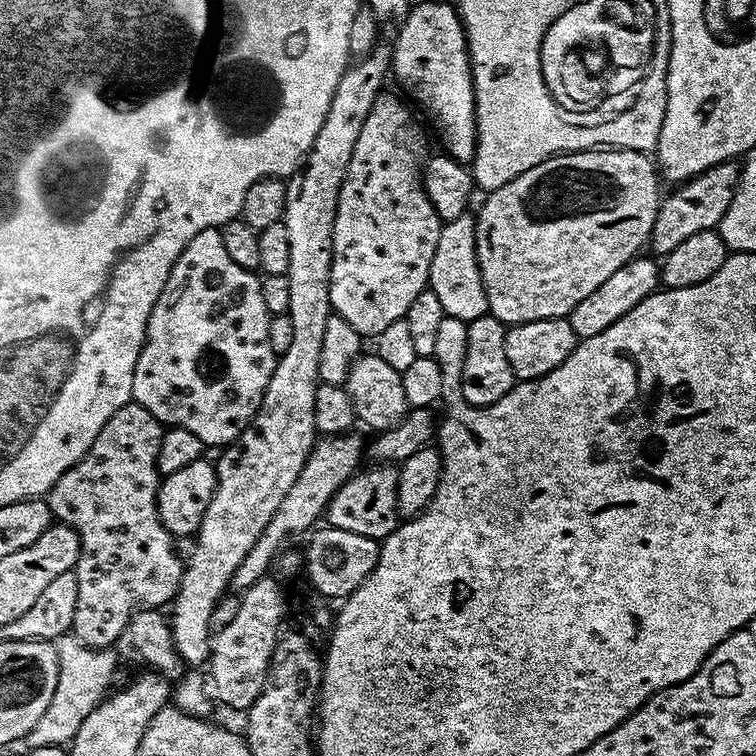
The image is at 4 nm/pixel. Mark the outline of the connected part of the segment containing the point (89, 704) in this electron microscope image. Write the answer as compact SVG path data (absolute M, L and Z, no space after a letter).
M71 634L60 637L55 645L58 650L58 686L54 686L54 698L50 698L50 706L46 706L42 718L38 718L38 722L24 736L22 744L28 750L38 746L67 745L76 737L78 726L82 726L85 718L100 705L102 697L113 687L112 671L116 668L116 656L112 648L91 648Z

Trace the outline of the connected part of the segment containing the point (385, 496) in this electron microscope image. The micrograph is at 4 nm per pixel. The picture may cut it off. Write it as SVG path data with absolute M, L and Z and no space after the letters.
M377 463L376 468L365 467L351 476L334 494L328 504L326 524L329 528L350 530L377 542L389 536L401 519L398 506L398 471L391 464Z

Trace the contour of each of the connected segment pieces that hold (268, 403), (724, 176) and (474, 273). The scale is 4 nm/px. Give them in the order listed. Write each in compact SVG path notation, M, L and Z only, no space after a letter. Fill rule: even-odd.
M383 42L373 44L372 49L369 50L366 55L359 57L355 62L349 63L348 68L345 69L334 90L334 98L330 102L330 108L326 110L326 120L322 122L322 128L318 130L318 134L312 143L312 148L308 151L302 167L299 169L298 177L300 176L300 181L297 182L296 188L294 184L294 187L288 193L288 201L286 202L286 210L284 211L283 218L284 225L286 226L286 235L290 237L290 266L288 267L287 274L288 281L290 282L290 306L286 314L290 318L290 323L294 326L294 334L290 338L290 347L286 350L286 354L282 354L276 361L276 369L270 378L270 382L266 386L266 394L262 398L260 409L254 414L252 421L244 427L240 437L238 437L237 440L233 440L231 444L227 445L227 447L221 451L224 453L221 454L220 461L217 459L214 464L216 469L216 489L210 498L210 506L206 506L206 514L202 518L200 529L194 533L196 545L193 546L192 553L186 556L184 573L180 579L180 585L176 591L176 595L170 604L170 609L172 608L172 616L170 614L172 638L176 644L176 650L185 665L200 664L203 660L205 663L205 661L209 659L210 633L208 627L210 626L211 611L214 610L215 604L218 603L220 598L229 591L232 579L234 578L234 570L238 570L238 565L242 562L242 558L246 558L246 553L250 550L250 546L254 546L254 542L258 542L258 534L262 534L262 530L266 530L266 522L270 522L270 518L274 518L274 510L278 510L278 502L282 502L282 498L286 498L286 490L290 490L290 486L294 486L294 478L298 478L302 466L308 461L308 455L312 453L312 445L315 444L318 439L316 423L314 422L314 398L316 397L316 386L320 378L318 374L318 358L322 354L322 337L326 330L326 318L333 315L332 303L330 302L330 266L332 265L334 218L338 210L338 198L342 190L342 182L346 178L346 170L350 166L350 154L354 154L354 142L358 142L358 134L362 134L362 122L366 122L366 114L370 114L374 102L381 95L382 89L380 89L380 87L384 84L384 75L386 77L389 75L391 63L391 47L389 47L387 43L384 45Z
M726 160L723 164L715 164L699 172L691 180L685 180L672 193L665 195L660 202L660 209L654 218L650 248L657 257L663 258L674 250L674 246L686 242L693 234L702 230L716 228L730 210L730 202L734 202L734 194L740 188L741 165L736 160Z
M471 215L443 221L438 246L434 250L434 262L430 262L428 288L438 294L445 316L469 321L489 315L486 286L476 257L476 221Z

